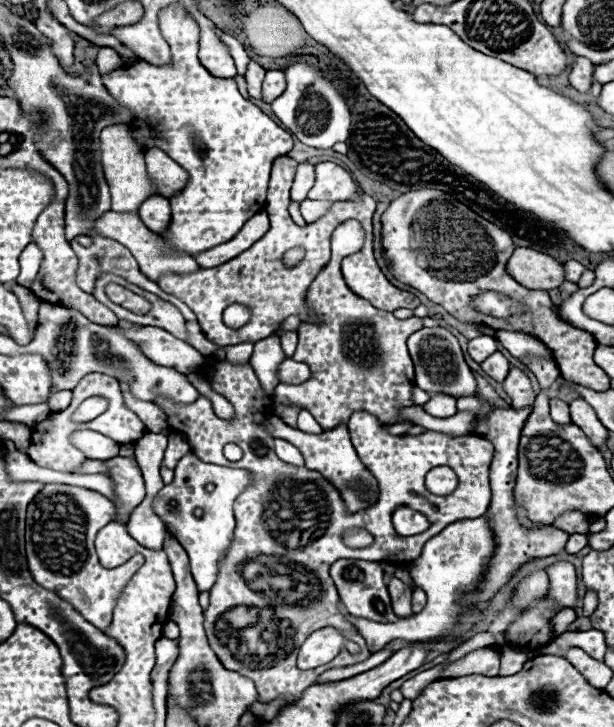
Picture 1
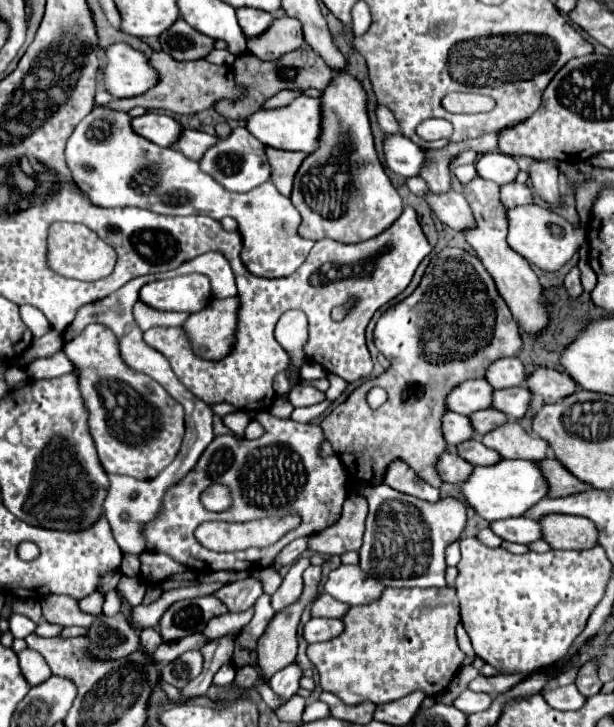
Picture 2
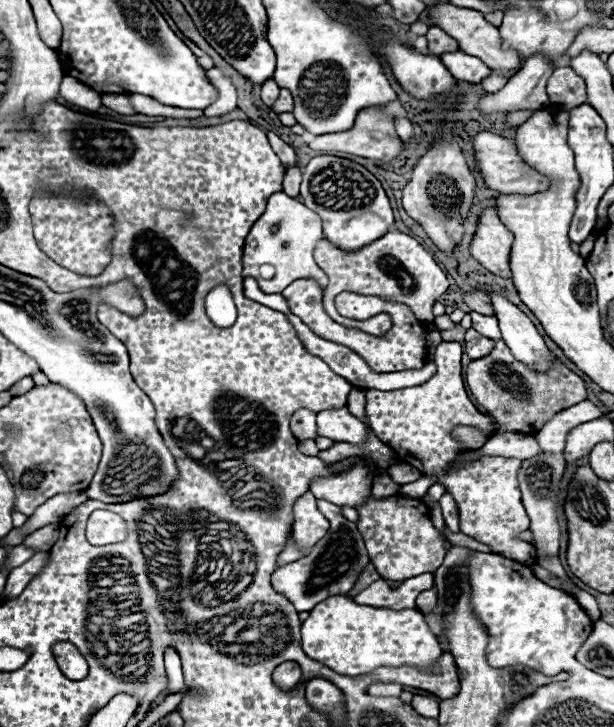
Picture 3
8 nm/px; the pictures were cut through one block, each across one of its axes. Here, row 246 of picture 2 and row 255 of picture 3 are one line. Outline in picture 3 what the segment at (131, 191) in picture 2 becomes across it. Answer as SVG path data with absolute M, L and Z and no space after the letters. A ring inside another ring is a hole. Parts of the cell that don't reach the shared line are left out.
M284 192L272 194L268 200L268 206L266 206L266 212L254 222L254 226L246 238L244 256L242 256L246 276L252 276L265 294L281 293L296 278L312 278L324 290L328 286L328 276L316 266L316 262L312 258L314 244L320 236L322 236L322 220L320 220L320 216L316 216L316 212L312 212L304 204L292 200ZM262 264L274 266L276 274L272 280L264 280L260 276L258 268Z

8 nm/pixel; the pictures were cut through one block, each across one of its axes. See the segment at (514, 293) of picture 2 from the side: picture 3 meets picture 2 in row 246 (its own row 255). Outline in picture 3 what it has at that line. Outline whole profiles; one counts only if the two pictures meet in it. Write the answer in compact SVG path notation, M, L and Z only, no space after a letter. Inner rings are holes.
M488 208L478 222L478 230L470 244L470 252L492 274L502 278L512 278L510 272L512 242L514 234L500 222L496 210Z

